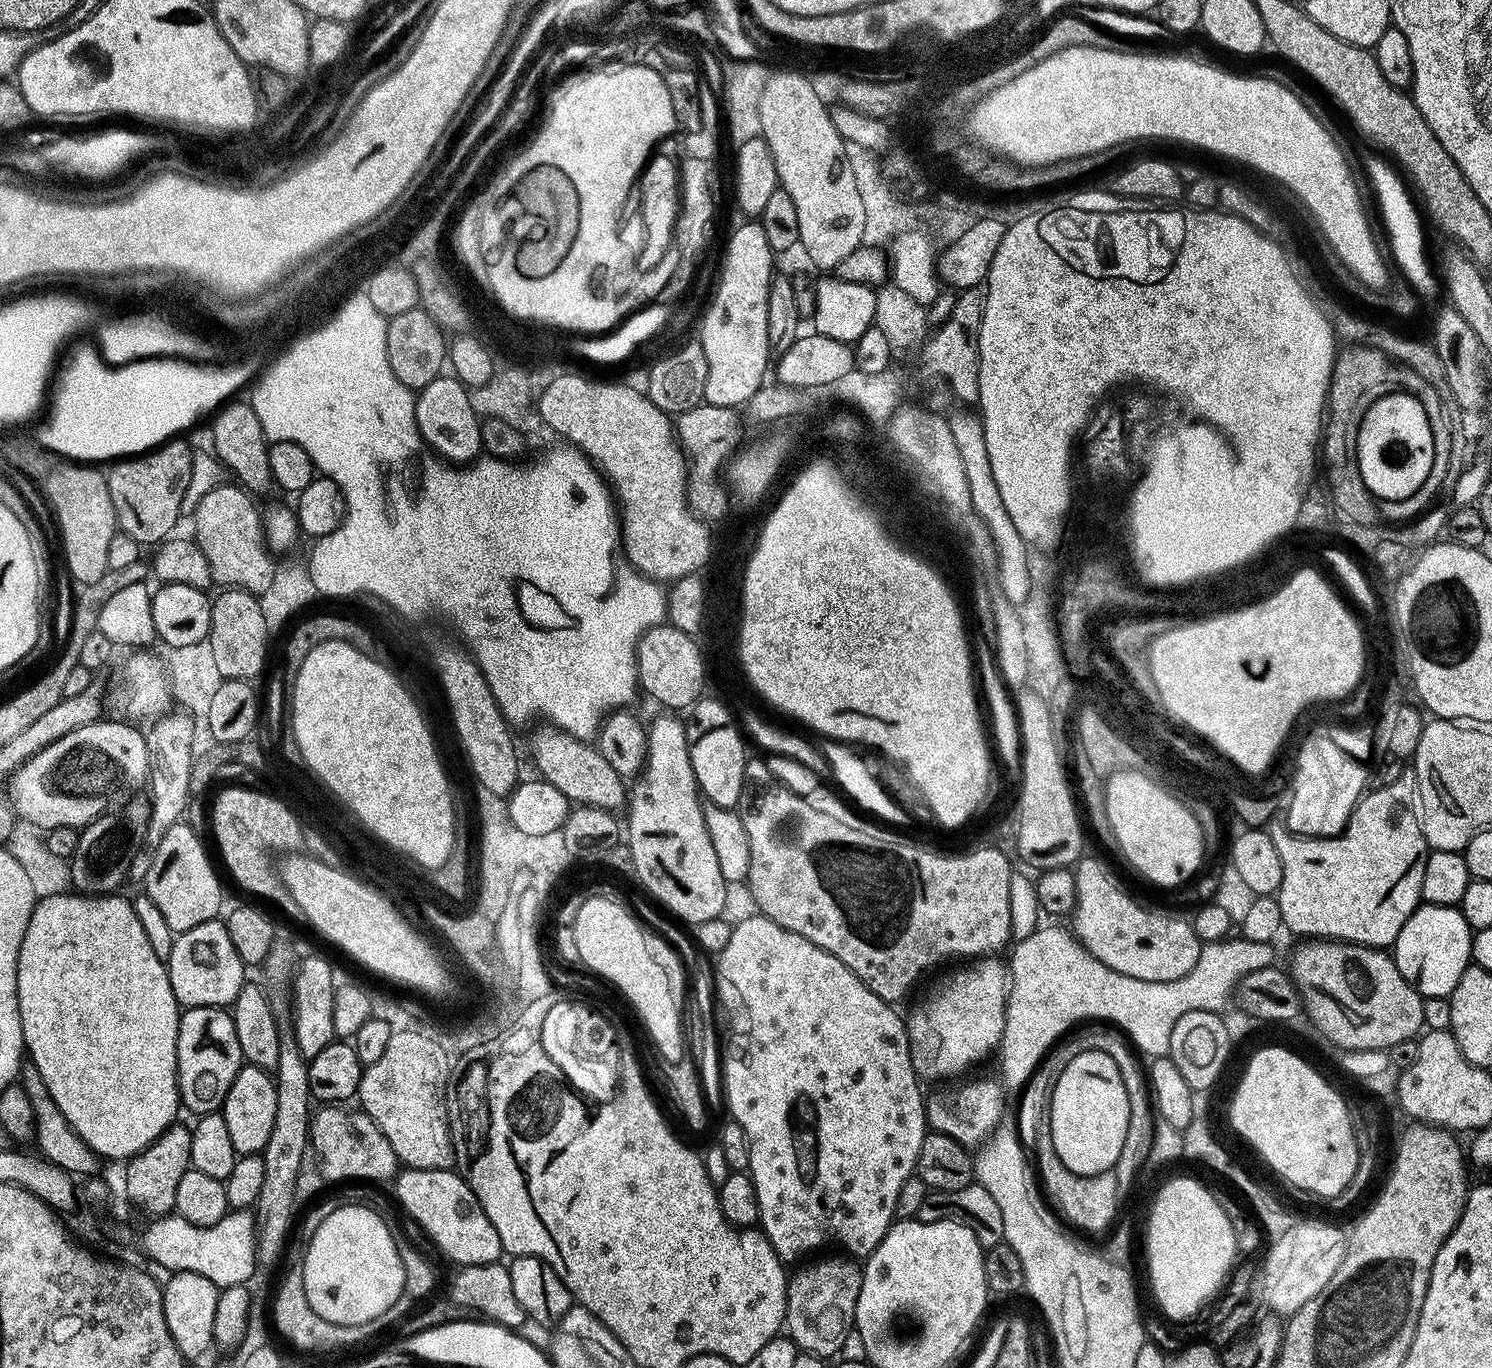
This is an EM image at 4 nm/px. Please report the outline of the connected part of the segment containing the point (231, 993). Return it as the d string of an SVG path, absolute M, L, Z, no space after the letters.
M220 918L207 920L179 933L170 950L166 967L174 998L185 1009L227 1009L236 1001L242 986L246 983L246 966L238 950L234 950L234 942L230 942L227 923Z

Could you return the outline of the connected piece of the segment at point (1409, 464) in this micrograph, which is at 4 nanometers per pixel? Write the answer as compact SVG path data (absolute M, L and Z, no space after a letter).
M1399 390L1370 406L1358 430L1357 460L1365 485L1377 501L1415 496L1434 462L1430 422L1418 397Z

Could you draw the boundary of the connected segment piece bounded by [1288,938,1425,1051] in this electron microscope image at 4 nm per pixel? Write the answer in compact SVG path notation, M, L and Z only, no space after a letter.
M1319 938L1299 944L1302 945L1293 952L1291 966L1288 966L1292 981L1300 980L1304 988L1314 988L1320 996L1328 996L1328 1000L1332 1000L1332 1004L1342 1012L1361 1016L1364 1028L1356 1032L1356 1040L1360 1040L1360 1044L1356 1044L1354 1051L1372 1050L1372 1044L1376 1044L1376 1050L1387 1051L1421 1033L1424 998L1398 970L1395 959L1387 951Z

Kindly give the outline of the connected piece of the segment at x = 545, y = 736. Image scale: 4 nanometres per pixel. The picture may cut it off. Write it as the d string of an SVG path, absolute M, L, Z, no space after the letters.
M542 726L532 738L532 760L541 777L557 787L573 805L588 805L602 808L607 812L615 813L616 808L623 809L626 804L626 780L614 772L609 762L606 762L596 746L591 743L575 740L551 726Z

